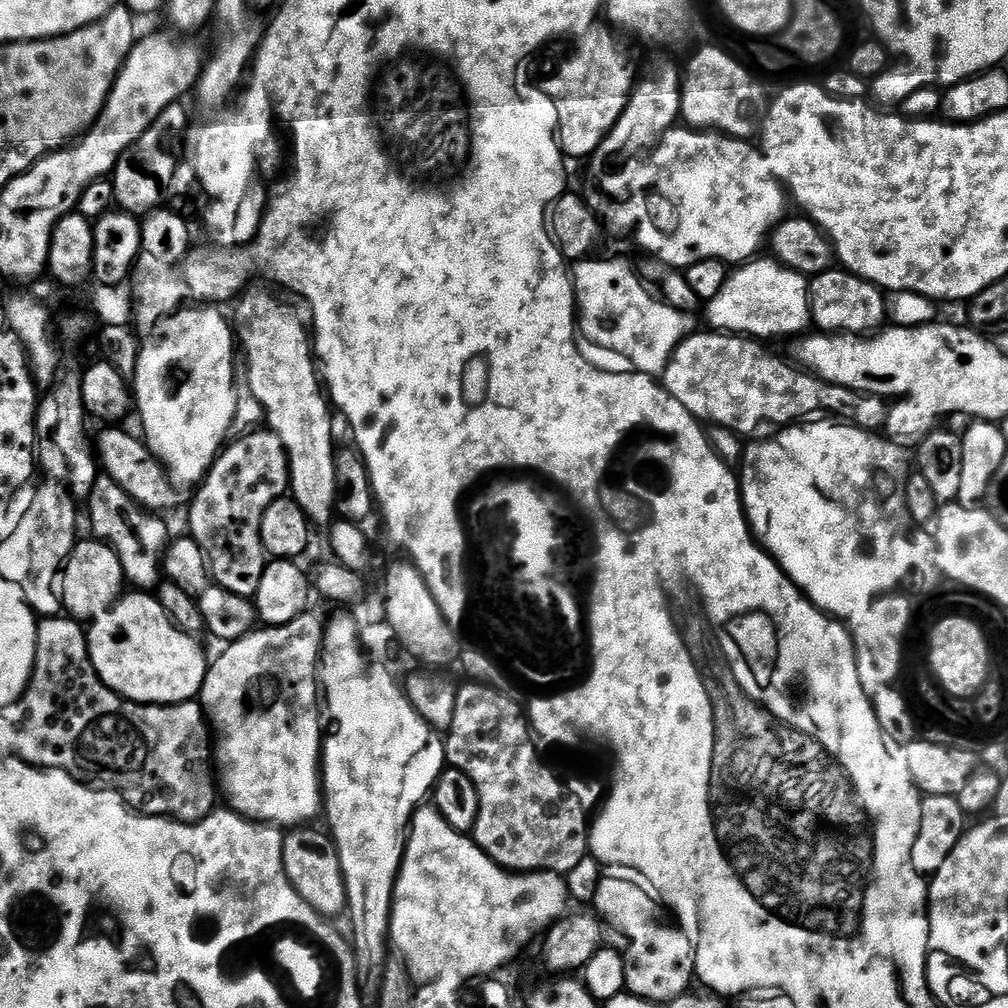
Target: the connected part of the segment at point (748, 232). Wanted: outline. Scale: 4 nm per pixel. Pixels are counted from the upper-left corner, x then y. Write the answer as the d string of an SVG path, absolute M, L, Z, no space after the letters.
M675 126L669 129L657 144L660 156L656 156L656 160L672 160L672 156L680 156L680 204L652 204L652 220L648 220L648 224L644 224L644 232L640 232L639 238L634 240L635 247L645 248L650 255L657 256L664 264L669 264L669 269L672 270L686 270L697 264L699 260L722 260L729 266L739 266L753 259L759 253L756 251L763 244L765 247L772 229L785 219L784 196L786 197L786 192L779 180L766 175L766 165L759 147L752 145L751 148L747 144L748 142L747 139L725 136L715 130L693 130L688 126Z

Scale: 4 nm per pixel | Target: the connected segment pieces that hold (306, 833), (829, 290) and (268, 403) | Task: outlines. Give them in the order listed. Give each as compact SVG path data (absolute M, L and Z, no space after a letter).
M296 826L285 835L282 862L294 890L305 900L321 917L336 918L348 907L346 886L340 859L336 853L336 846L327 831L312 828L316 826Z
M847 270L836 271L822 272L811 281L810 299L815 327L820 327L817 329L824 334L875 333L885 323L884 318L886 320L885 293L861 276L854 276Z
M254 286L239 297L236 306L234 332L248 359L246 388L261 404L267 427L282 440L288 455L291 499L298 502L311 521L331 521L336 506L332 416L316 377L316 364L308 345L309 329L292 304L283 304L278 297Z

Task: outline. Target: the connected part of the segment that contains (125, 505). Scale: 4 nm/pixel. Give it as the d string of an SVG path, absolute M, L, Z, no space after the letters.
M102 474L87 497L87 513L90 530L95 539L109 543L116 549L123 566L124 576L131 579L142 590L155 589L162 578L160 559L167 547L170 535L165 521L157 515L148 513L136 503L112 477Z

